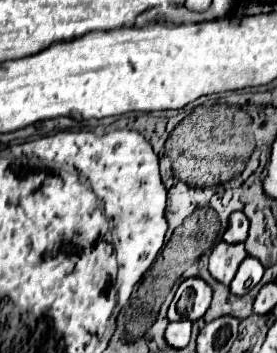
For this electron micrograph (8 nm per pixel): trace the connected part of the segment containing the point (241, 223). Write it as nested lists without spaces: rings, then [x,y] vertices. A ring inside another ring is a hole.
[[[233,212],[229,216],[229,228],[223,234],[225,242],[245,242],[247,238],[247,230],[249,230],[249,220],[243,212]]]

